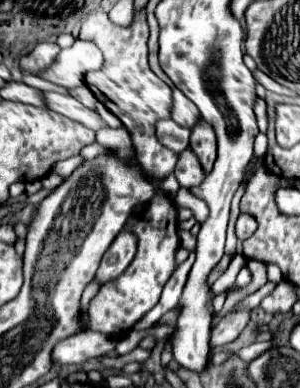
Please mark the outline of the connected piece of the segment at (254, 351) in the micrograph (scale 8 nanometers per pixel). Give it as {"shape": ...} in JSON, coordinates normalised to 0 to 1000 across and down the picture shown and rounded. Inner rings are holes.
{"shape":[[[907,876],[877,879],[877,881],[850,881],[823,894],[800,899],[790,912],[803,925],[820,933],[833,933],[843,925],[857,923],[890,902],[910,894]]]}

